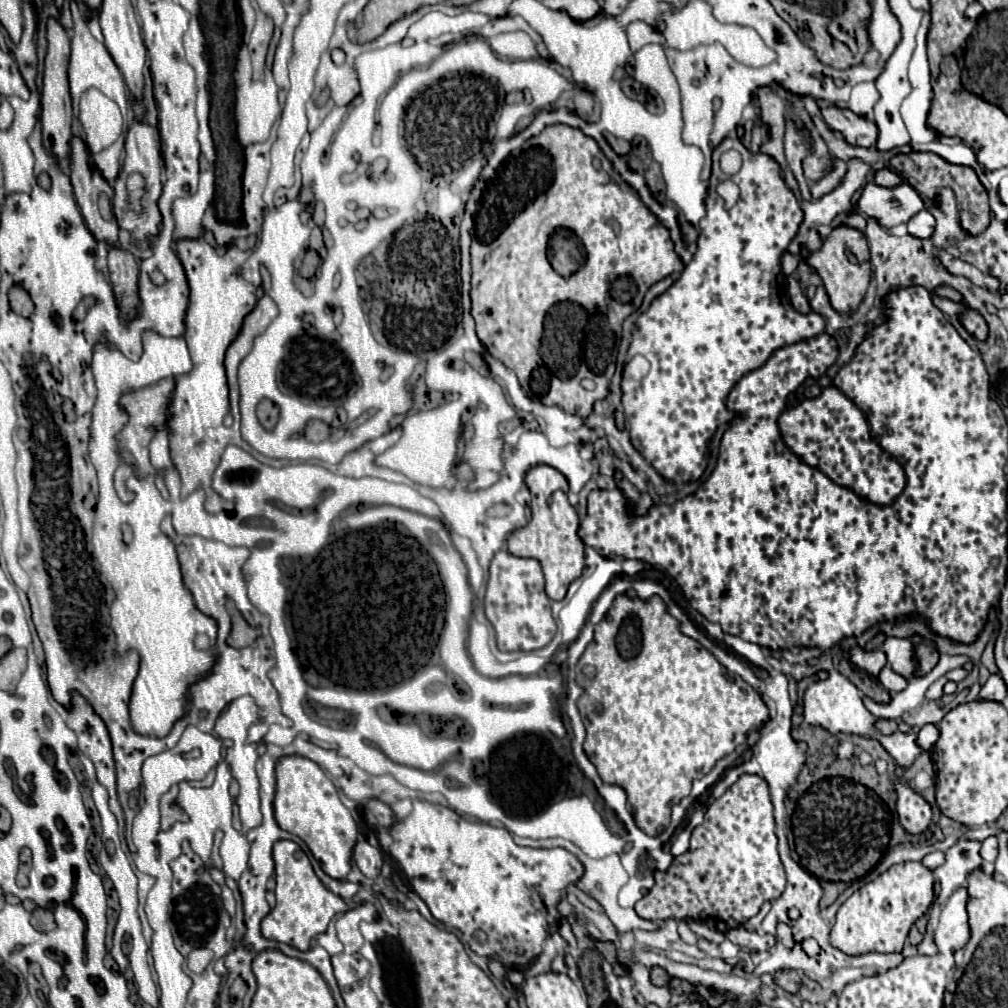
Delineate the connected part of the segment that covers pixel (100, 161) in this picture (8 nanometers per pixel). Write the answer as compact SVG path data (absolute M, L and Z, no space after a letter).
M125 134L119 136L109 148L101 150L99 154L93 154L93 162L97 164L97 168L101 170L101 174L113 182L119 174L119 168L121 168L121 156L123 156L123 142L125 142Z

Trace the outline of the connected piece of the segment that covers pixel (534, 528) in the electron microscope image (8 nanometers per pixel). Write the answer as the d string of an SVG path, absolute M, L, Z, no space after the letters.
M537 464L525 474L525 484L531 492L531 520L527 526L517 528L507 536L507 550L519 558L537 558L545 574L547 596L551 600L563 600L567 586L581 576L585 566L585 544L577 534L579 516L567 500L567 478L553 466Z

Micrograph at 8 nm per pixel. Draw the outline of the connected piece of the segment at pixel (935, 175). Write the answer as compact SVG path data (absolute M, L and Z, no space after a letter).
M911 152L911 154L897 154L889 160L889 168L899 172L899 176L911 184L923 200L931 200L941 186L953 188L959 204L959 216L961 216L961 226L969 234L981 234L989 222L991 222L991 208L989 208L989 196L983 184L979 182L977 174L973 168L949 164L947 160L941 160L941 156L933 156L933 152Z

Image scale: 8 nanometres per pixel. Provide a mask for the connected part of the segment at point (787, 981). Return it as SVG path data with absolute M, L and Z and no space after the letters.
M779 970L775 974L775 984L781 986L783 990L787 990L789 994L797 994L799 988L803 986L803 980L797 970Z

